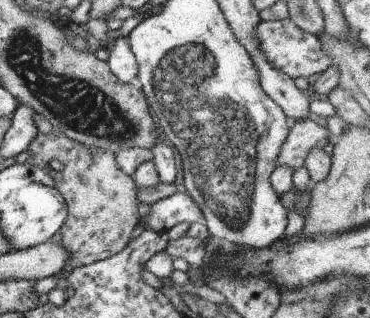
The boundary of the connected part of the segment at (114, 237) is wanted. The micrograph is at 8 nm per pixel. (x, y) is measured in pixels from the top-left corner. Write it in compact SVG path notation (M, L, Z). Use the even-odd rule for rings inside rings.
M56 129L49 134L38 132L26 150L31 156L27 161L53 178L57 192L65 200L67 216L60 226L61 239L58 242L67 252L62 271L68 273L81 265L93 264L121 252L131 238L141 207L137 204L136 184L132 177L117 168L115 155L79 144ZM53 159L63 165L61 171L55 172L49 167Z

